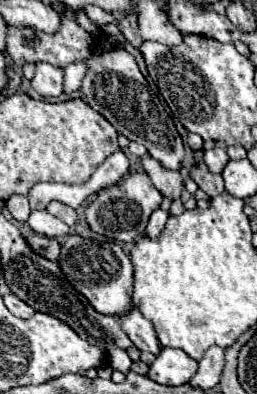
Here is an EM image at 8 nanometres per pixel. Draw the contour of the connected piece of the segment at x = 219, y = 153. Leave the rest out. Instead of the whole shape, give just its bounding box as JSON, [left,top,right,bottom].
[203,148,229,174]

